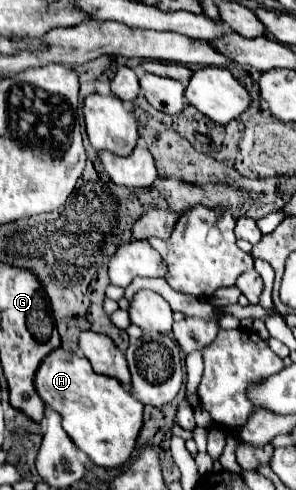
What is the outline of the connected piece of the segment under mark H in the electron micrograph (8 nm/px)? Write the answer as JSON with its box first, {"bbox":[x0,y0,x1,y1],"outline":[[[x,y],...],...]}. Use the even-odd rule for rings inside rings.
{"bbox":[35,348,143,468],"outline":[[[63,348],[51,350],[37,368],[35,390],[45,406],[61,414],[63,430],[75,446],[93,460],[93,464],[119,468],[131,458],[143,422],[143,404],[115,378],[95,374],[87,358]]]}

